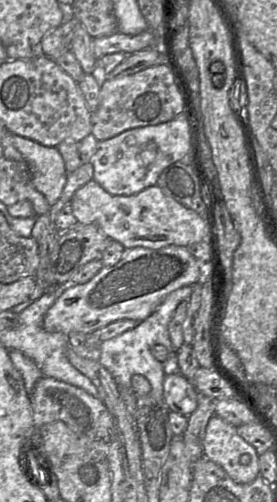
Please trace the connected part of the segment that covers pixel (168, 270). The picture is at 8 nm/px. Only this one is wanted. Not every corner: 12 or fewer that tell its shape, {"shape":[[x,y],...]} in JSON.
{"shape":[[187,247],[125,249],[70,286],[48,332],[143,321],[208,272]]}

